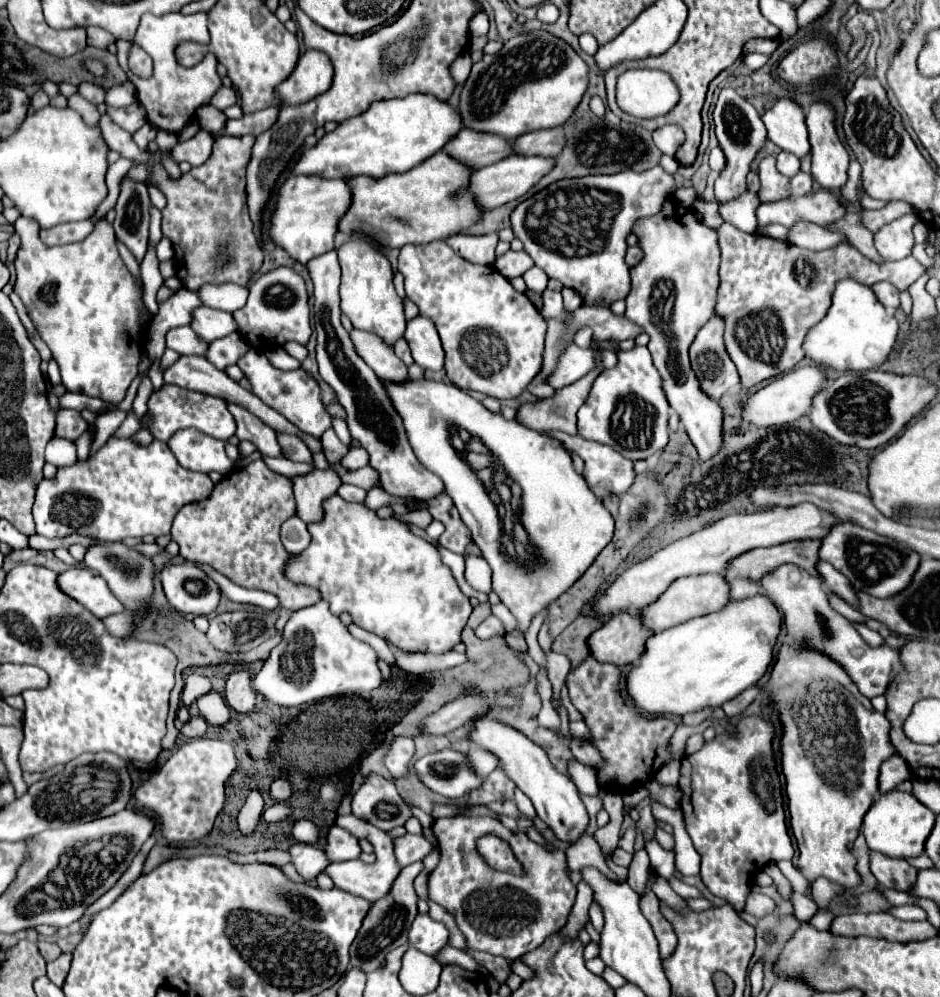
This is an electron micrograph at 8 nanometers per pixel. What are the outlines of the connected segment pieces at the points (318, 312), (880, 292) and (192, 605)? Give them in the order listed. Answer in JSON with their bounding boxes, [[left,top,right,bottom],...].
[[309,250,445,500],[871,282,899,312],[161,564,221,616]]

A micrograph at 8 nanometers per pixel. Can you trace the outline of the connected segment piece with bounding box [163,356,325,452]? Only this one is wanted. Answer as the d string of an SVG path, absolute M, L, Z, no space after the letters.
M181 356L173 366L169 366L163 374L165 378L165 384L177 384L181 388L189 388L189 390L195 390L195 392L203 392L203 394L211 394L211 396L219 396L219 398L225 398L227 402L233 402L233 404L239 404L243 408L247 408L247 412L259 416L259 420L263 420L263 424L267 424L269 428L273 428L275 432L283 432L283 434L291 434L291 436L297 436L299 440L303 440L307 444L307 448L311 452L325 452L323 450L323 444L319 438L311 436L311 434L305 434L301 432L299 428L295 428L295 424L291 424L289 420L285 420L279 412L271 410L267 404L263 404L255 394L251 394L249 390L241 388L235 380L231 380L223 370L217 370L213 364L209 364L207 360L203 360L201 356Z

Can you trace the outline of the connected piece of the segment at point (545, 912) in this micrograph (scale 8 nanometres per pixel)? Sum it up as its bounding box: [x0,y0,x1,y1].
[427,816,577,960]

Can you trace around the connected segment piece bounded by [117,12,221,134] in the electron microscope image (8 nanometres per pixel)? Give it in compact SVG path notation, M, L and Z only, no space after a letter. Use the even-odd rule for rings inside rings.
M197 12L191 16L183 14L165 14L165 16L153 16L145 14L141 18L141 24L135 34L135 42L153 58L153 76L151 78L139 78L135 76L129 66L127 66L127 56L129 56L129 46L131 42L127 40L117 40L117 60L119 66L125 70L129 80L137 88L137 98L143 104L149 124L153 124L159 130L167 130L173 134L183 132L187 124L195 120L195 112L201 106L207 106L215 92L221 88L221 78L217 74L217 58L213 52L207 52L205 58L191 68L185 68L177 62L175 50L181 42L199 42L199 44L209 44L209 16L207 12Z

